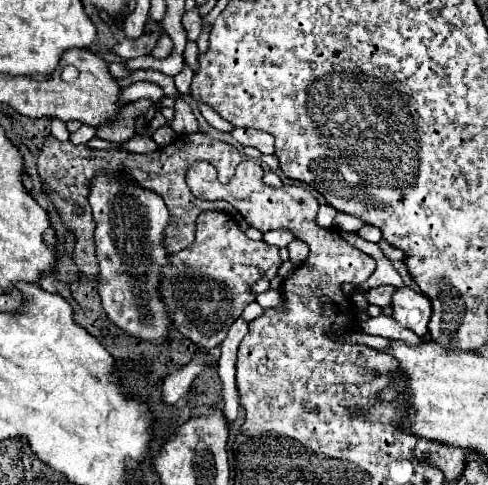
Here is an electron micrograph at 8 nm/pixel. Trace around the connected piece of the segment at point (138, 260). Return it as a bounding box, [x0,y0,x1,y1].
[90,176,170,344]

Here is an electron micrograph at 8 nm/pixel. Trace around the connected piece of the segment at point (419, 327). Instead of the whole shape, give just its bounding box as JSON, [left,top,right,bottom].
[392,286,432,336]

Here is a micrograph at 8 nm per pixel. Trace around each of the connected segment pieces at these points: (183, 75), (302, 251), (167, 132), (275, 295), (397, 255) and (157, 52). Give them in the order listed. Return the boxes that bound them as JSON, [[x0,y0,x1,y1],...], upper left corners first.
[[174,64,194,94],[288,238,309,265],[152,126,176,148],[256,290,284,308],[378,240,404,260],[150,34,172,58]]

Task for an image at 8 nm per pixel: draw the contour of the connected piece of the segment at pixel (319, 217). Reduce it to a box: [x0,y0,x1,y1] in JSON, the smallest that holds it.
[316,204,336,228]

